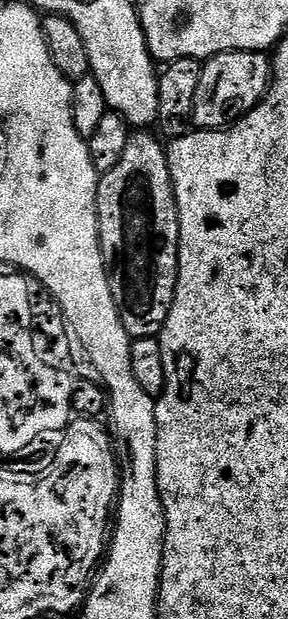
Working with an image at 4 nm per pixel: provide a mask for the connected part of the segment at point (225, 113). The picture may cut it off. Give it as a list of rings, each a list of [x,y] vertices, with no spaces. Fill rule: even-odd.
[[[221,52],[218,56],[210,56],[204,61],[201,70],[199,91],[195,93],[192,123],[201,130],[220,130],[236,124],[265,97],[265,93],[269,91],[272,74],[270,57],[263,52]]]

